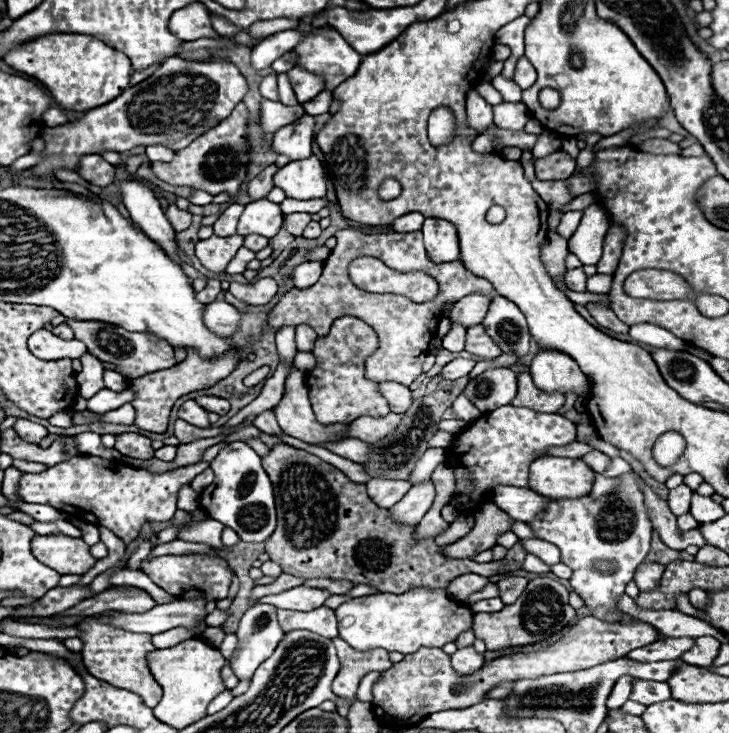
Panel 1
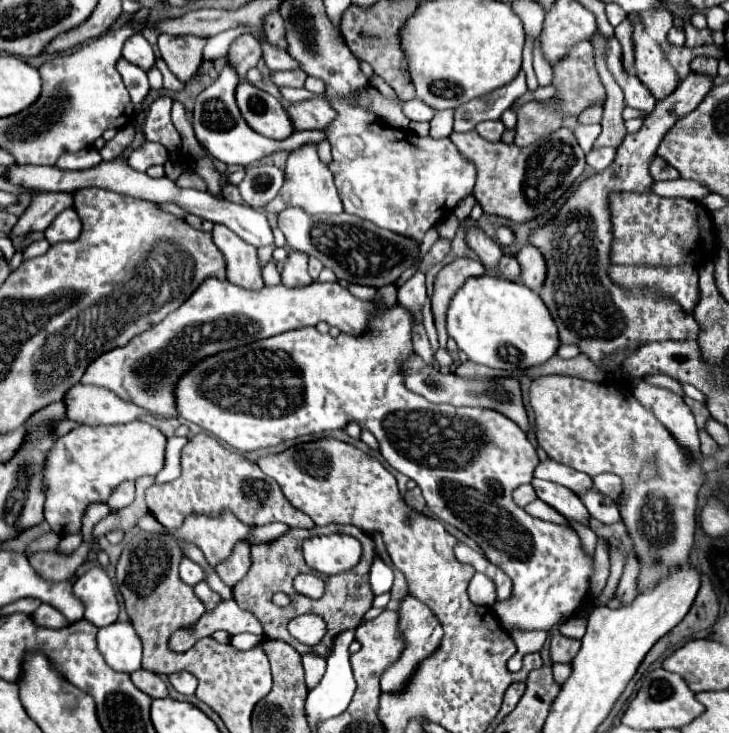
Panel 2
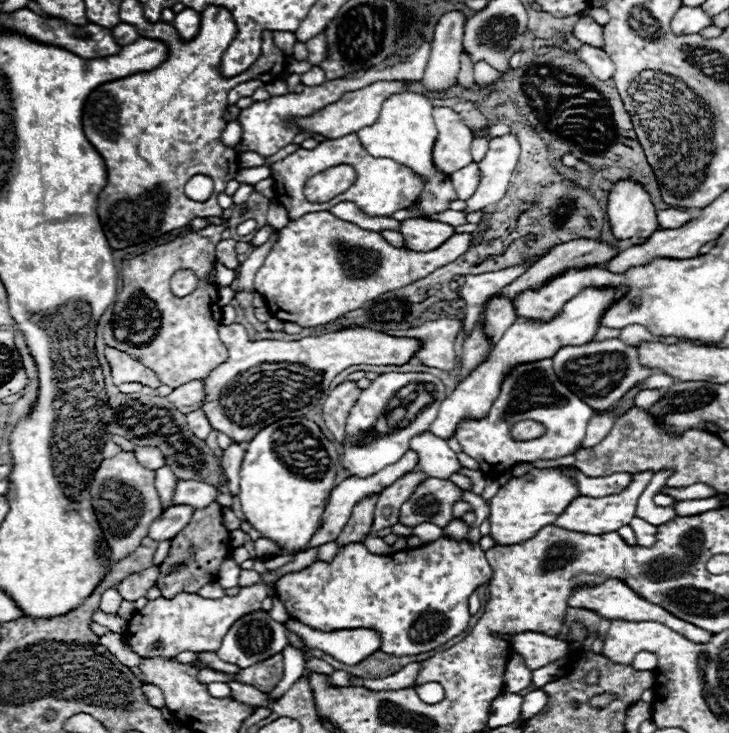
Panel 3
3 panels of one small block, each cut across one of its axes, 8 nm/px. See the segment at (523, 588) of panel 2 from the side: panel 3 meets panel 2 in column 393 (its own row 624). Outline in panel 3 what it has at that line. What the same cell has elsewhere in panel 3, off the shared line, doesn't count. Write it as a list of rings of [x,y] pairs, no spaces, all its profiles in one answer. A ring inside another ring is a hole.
[[[438,538],[432,544],[424,544],[416,550],[396,552],[392,556],[380,556],[366,550],[362,542],[352,542],[338,548],[332,562],[318,560],[312,566],[290,572],[276,582],[276,596],[282,600],[290,618],[316,630],[352,630],[352,628],[372,628],[380,632],[380,650],[392,656],[410,656],[428,652],[468,626],[468,598],[472,590],[486,584],[492,576],[492,568],[480,546],[470,548],[466,540],[454,542],[448,538]]]

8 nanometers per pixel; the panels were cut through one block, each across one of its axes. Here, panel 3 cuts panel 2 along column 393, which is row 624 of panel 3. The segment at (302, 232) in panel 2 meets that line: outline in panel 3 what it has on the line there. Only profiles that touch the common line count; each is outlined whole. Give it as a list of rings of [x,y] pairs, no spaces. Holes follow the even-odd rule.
[[[256,610],[250,612],[242,618],[238,618],[238,622],[234,622],[234,626],[230,626],[228,634],[222,640],[222,646],[218,648],[218,656],[226,662],[238,664],[240,668],[248,668],[260,660],[266,660],[278,652],[282,652],[288,646],[288,634],[286,634],[286,626],[272,620],[268,612],[264,610]]]

